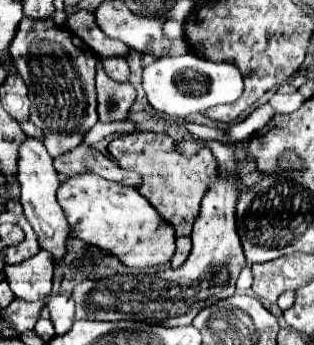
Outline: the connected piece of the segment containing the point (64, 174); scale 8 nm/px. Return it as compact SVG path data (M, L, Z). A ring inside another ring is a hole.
M77 146L75 150L55 158L53 162L55 170L59 172L61 178L69 178L69 176L77 176L77 174L87 174L93 172L101 178L119 182L123 186L131 186L131 188L139 188L141 180L137 176L137 172L127 172L123 168L119 168L119 164L111 158L107 158L105 154L101 154L99 150L91 148L91 146Z

